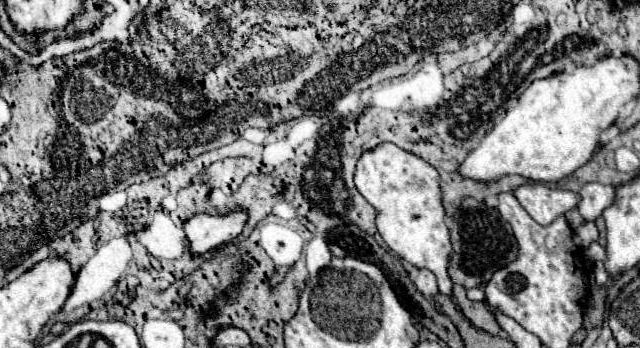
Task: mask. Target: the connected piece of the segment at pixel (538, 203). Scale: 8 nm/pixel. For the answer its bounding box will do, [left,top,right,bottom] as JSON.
[512,183,580,225]

